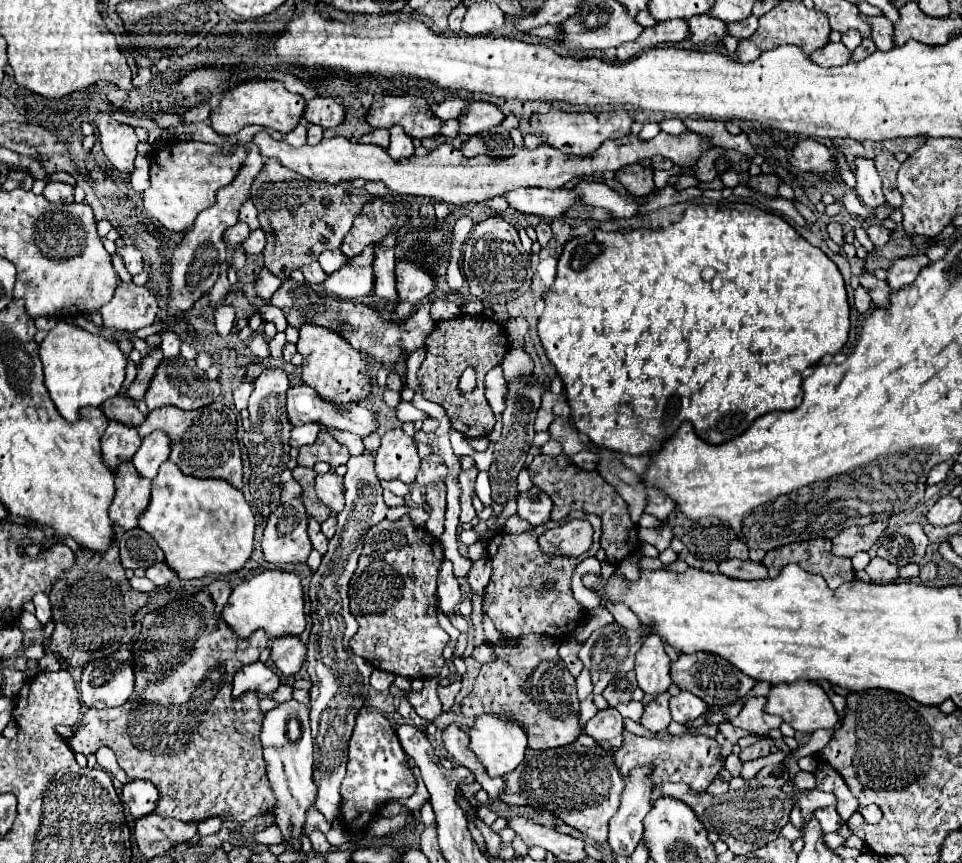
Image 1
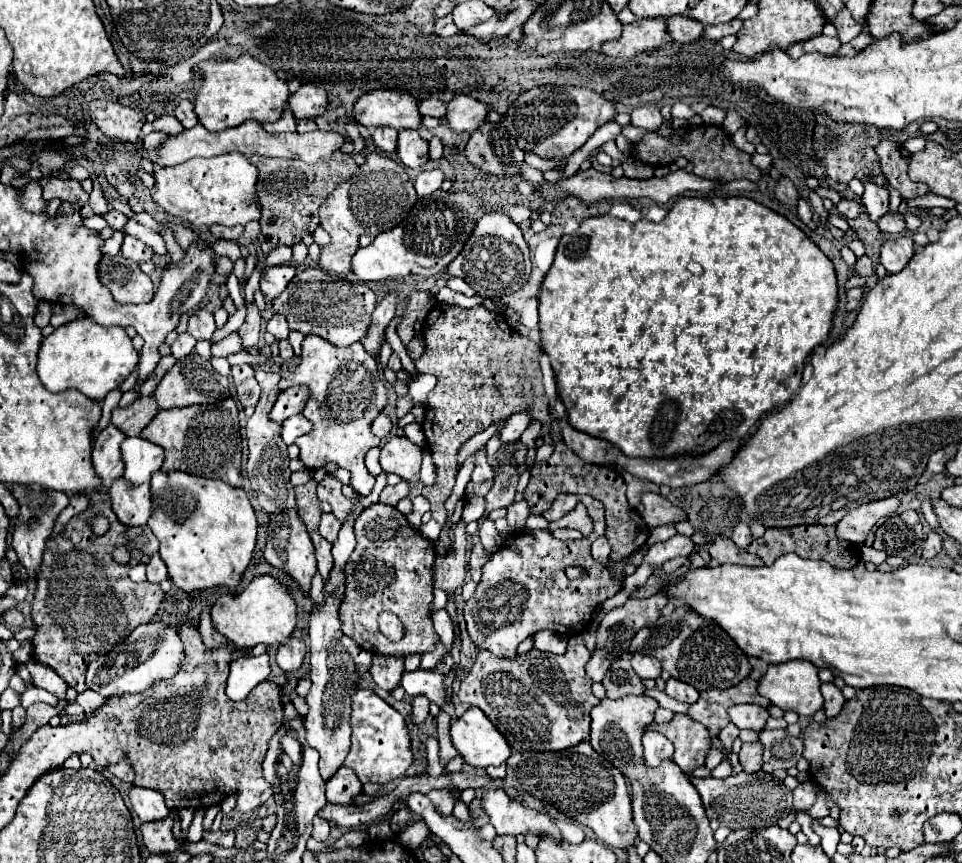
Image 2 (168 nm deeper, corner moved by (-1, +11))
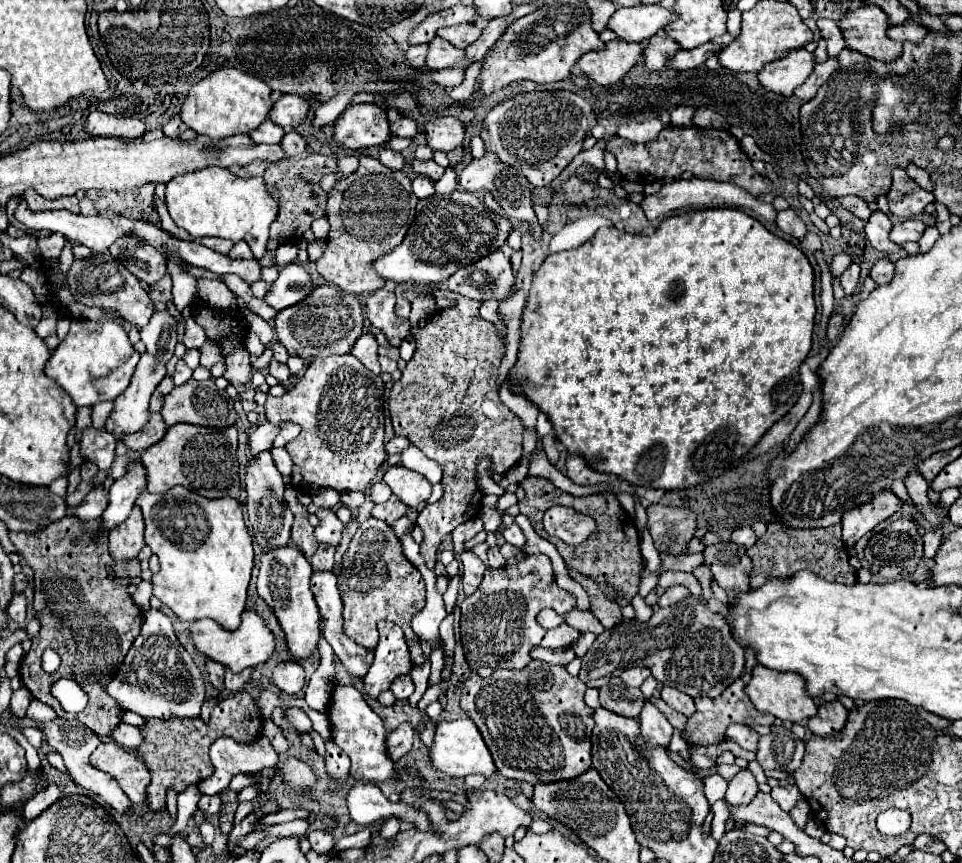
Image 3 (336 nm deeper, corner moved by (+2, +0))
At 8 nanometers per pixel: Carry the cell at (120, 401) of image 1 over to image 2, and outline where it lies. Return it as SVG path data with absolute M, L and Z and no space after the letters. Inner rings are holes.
M139 397L129 407L115 407L111 423L115 423L115 427L119 427L129 437L139 435L141 429L155 417L157 411L159 407L153 397Z

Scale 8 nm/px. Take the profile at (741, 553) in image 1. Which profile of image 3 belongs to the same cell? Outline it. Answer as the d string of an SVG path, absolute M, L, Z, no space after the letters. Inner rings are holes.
M742 526L742 528L732 532L732 542L750 548L750 546L756 544L756 534L754 534L754 530L750 526Z

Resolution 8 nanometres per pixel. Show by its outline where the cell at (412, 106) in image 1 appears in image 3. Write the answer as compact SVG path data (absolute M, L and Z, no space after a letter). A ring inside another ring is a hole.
M352 104L334 120L334 140L342 148L382 146L390 138L386 110L376 104Z

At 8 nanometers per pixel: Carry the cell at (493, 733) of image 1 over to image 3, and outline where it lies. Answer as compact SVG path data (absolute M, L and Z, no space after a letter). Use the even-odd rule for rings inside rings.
M470 718L464 720L452 720L452 722L438 722L434 742L428 750L428 758L432 762L432 768L438 772L444 772L450 778L466 778L468 774L484 774L492 776L496 772L496 766L492 762L492 756L476 730L476 724Z

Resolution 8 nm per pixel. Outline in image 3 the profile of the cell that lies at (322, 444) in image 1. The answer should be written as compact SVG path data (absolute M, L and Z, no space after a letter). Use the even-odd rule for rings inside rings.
M352 354L344 356L328 356L328 358L316 358L302 380L290 388L284 396L268 396L264 408L266 418L270 422L282 422L290 420L300 424L302 432L298 438L288 442L286 450L292 456L294 468L292 468L292 486L304 494L316 494L322 488L332 488L336 492L350 492L358 490L364 492L372 478L376 476L380 464L384 462L384 382L380 376L372 374L370 370L364 370Z

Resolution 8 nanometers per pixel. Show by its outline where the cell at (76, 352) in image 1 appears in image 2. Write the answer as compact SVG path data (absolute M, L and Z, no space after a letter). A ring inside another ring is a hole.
M91 317L77 319L57 327L43 339L39 349L39 379L51 393L77 389L93 401L103 401L111 389L117 389L137 367L139 355L123 327L101 327Z

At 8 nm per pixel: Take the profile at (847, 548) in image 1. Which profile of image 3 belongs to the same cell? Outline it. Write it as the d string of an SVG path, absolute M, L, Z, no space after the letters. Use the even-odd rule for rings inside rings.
M880 490L872 494L872 502L856 506L854 510L844 512L842 518L842 540L846 546L854 546L866 532L870 532L876 524L892 516L902 508L902 500L892 490Z

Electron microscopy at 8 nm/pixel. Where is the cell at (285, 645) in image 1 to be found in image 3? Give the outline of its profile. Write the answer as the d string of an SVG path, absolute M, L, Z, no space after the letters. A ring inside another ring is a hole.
M280 662L274 668L272 682L284 694L298 694L304 688L304 668L298 662Z

